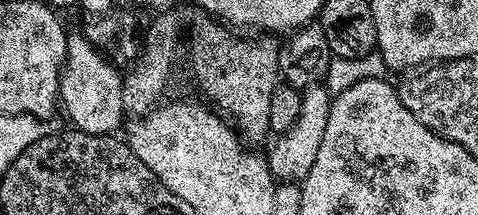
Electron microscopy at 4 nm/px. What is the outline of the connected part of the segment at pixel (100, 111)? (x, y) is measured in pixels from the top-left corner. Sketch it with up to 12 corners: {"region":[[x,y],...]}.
{"region":[[83,33],[60,71],[73,127],[112,134],[125,121],[124,80]]}

